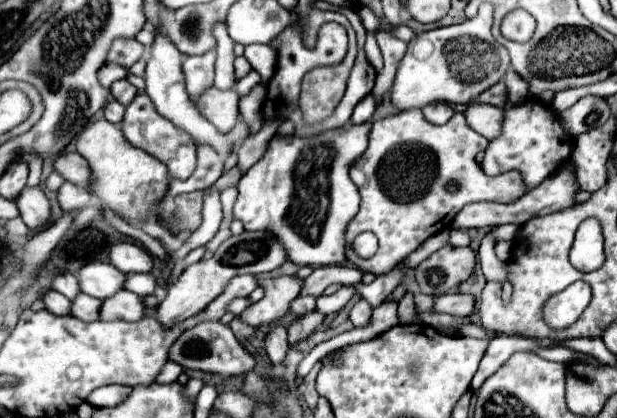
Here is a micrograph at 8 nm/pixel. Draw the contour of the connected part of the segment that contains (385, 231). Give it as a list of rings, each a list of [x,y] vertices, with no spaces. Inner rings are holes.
[[[418,108],[412,110],[404,110],[386,118],[380,118],[372,124],[370,130],[370,140],[368,140],[368,148],[364,152],[362,158],[358,158],[352,166],[350,166],[350,178],[352,182],[358,186],[362,202],[360,202],[360,210],[358,214],[348,222],[346,226],[346,260],[352,262],[354,266],[358,266],[362,272],[372,272],[372,274],[386,274],[390,272],[400,260],[404,260],[410,252],[414,252],[426,238],[438,234],[442,228],[448,228],[454,220],[454,216],[472,202],[502,202],[502,204],[510,204],[516,202],[518,198],[522,198],[528,192],[526,182],[522,182],[520,172],[508,172],[508,174],[500,174],[500,176],[486,176],[482,172],[482,168],[474,162],[476,154],[480,150],[484,150],[488,146],[488,140],[484,136],[480,136],[478,132],[474,132],[468,124],[462,112],[456,112],[446,124],[430,124],[422,112]],[[456,180],[458,182],[458,192],[450,194],[444,190],[444,186]],[[360,232],[372,232],[376,234],[380,248],[378,252],[364,260],[360,256],[356,256],[354,252],[350,252],[350,244],[354,242],[354,238]]]

